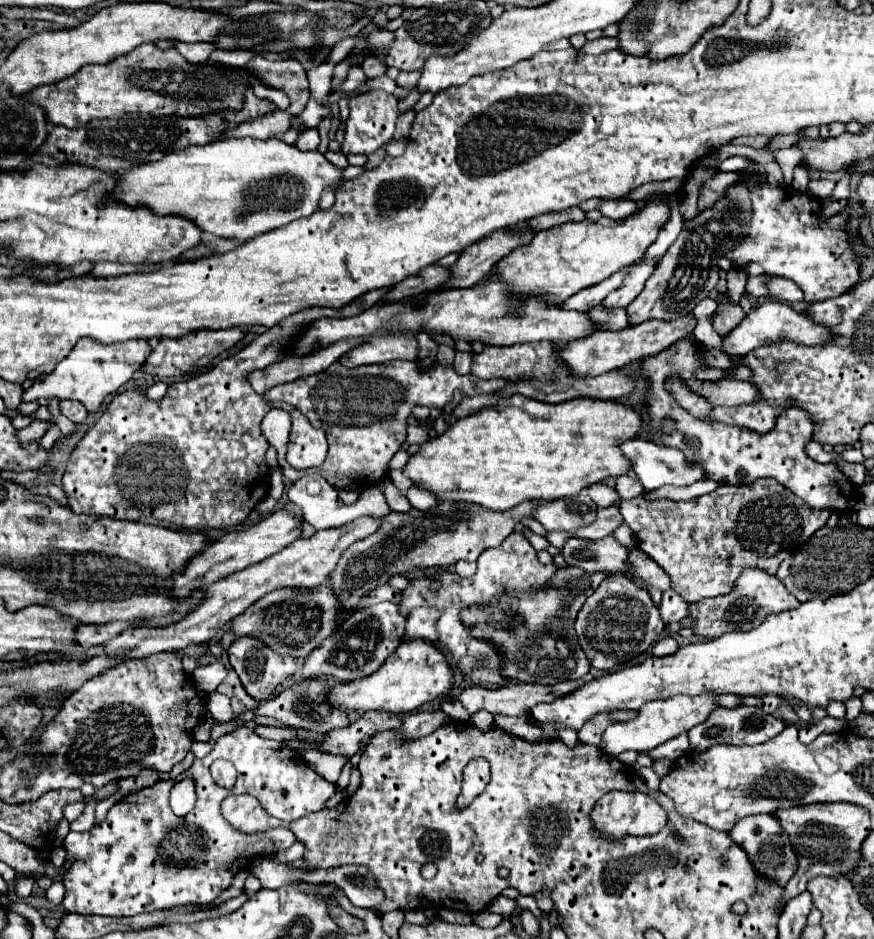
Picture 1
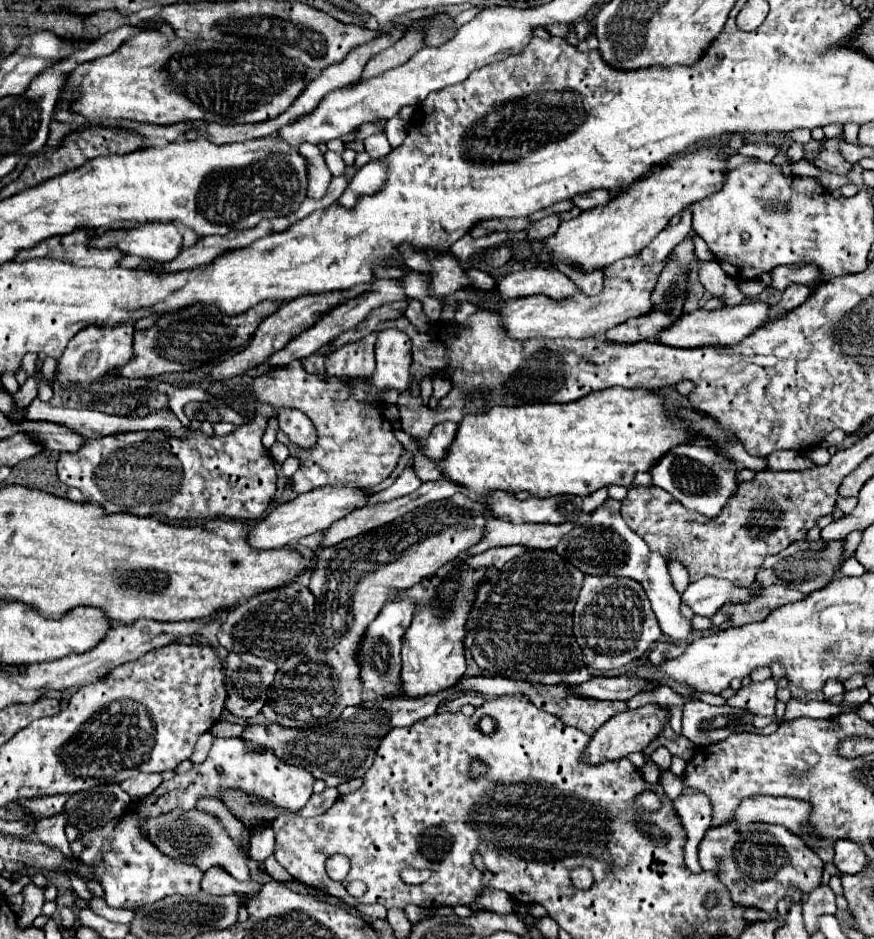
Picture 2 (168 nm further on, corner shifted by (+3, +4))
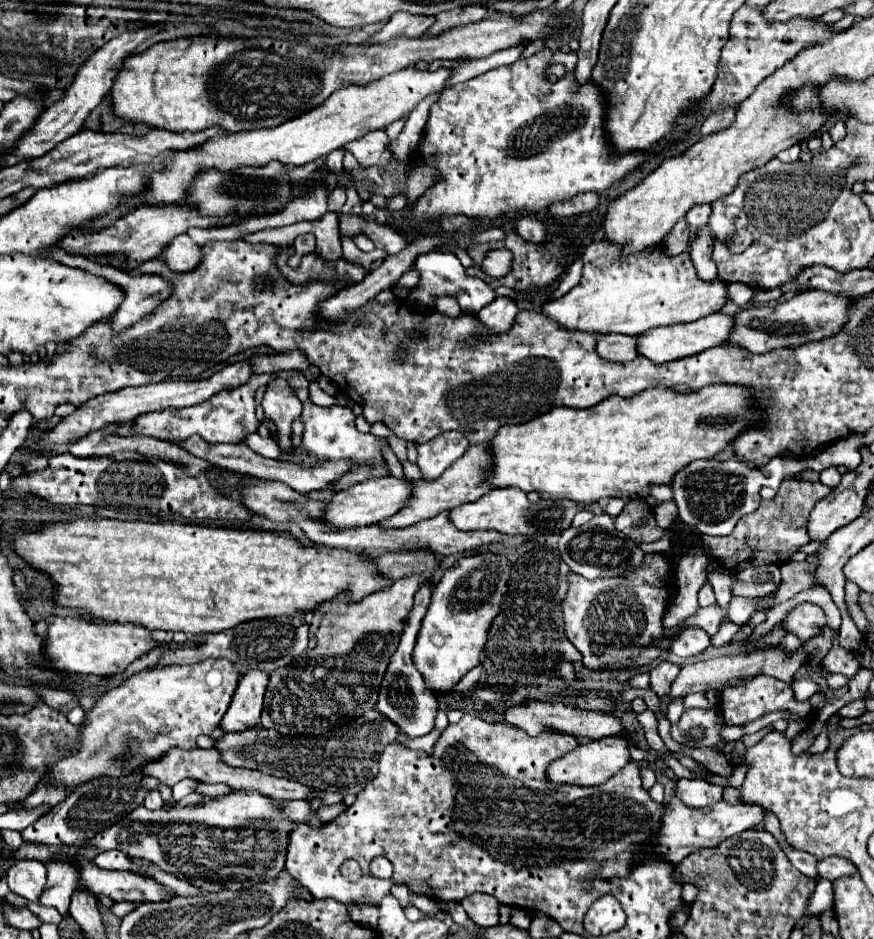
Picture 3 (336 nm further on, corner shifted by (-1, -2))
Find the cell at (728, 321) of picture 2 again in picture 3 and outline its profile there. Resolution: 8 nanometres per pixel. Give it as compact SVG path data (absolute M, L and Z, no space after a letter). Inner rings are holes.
M711 313L703 319L691 321L691 323L677 323L671 327L655 327L651 331L645 331L643 335L637 337L639 343L639 355L651 359L653 363L667 363L683 357L691 357L699 351L705 351L709 347L717 347L727 341L729 331L733 329L733 317L723 315L723 313Z

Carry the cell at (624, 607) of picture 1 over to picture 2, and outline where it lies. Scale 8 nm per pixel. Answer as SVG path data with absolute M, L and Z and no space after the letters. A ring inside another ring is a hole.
M587 575L573 613L575 639L583 651L585 665L607 671L639 659L659 637L661 629L649 599L637 581L625 577Z

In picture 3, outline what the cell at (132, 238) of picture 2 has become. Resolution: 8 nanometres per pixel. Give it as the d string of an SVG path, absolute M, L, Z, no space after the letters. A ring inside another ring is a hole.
M179 235L171 241L171 245L165 247L163 259L167 259L167 265L177 273L191 273L195 267L199 267L199 259L203 257L203 251L189 235Z

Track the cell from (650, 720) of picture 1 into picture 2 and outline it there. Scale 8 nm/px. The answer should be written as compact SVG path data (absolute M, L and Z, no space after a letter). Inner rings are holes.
M649 703L639 709L627 709L609 721L605 721L597 733L591 737L587 745L587 761L589 763L603 763L603 761L615 761L621 757L627 757L629 753L643 751L653 739L659 737L659 733L665 729L665 725L671 721L671 711L669 707Z

